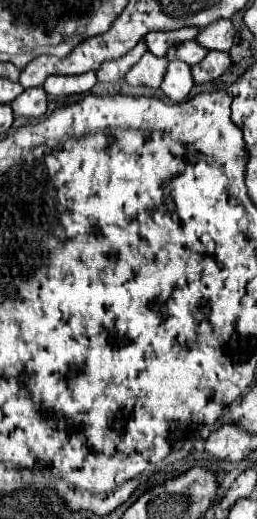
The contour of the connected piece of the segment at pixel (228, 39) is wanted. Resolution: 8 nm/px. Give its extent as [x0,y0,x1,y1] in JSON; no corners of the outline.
[196,20,234,52]

